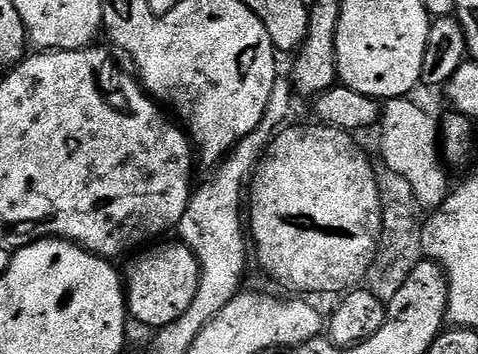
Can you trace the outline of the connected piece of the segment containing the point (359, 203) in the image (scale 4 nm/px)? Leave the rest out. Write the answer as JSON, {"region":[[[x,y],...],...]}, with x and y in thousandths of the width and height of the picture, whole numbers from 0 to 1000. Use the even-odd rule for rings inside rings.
{"region":[[[651,342],[651,347],[640,347],[634,359],[607,359],[609,353],[598,353],[588,362],[567,390],[565,407],[556,415],[554,427],[548,432],[546,449],[540,452],[540,469],[531,475],[531,492],[519,517],[519,653],[527,667],[527,698],[540,706],[540,732],[548,740],[548,754],[584,799],[590,811],[600,811],[600,825],[621,828],[626,836],[649,828],[722,828],[734,816],[747,814],[751,802],[764,791],[770,760],[778,749],[778,737],[791,723],[791,678],[799,672],[799,582],[795,579],[795,534],[791,531],[791,494],[782,472],[774,463],[774,449],[766,441],[766,427],[747,404],[743,384],[728,370],[715,370],[709,359],[684,359],[680,347],[667,347],[663,342]]]}

